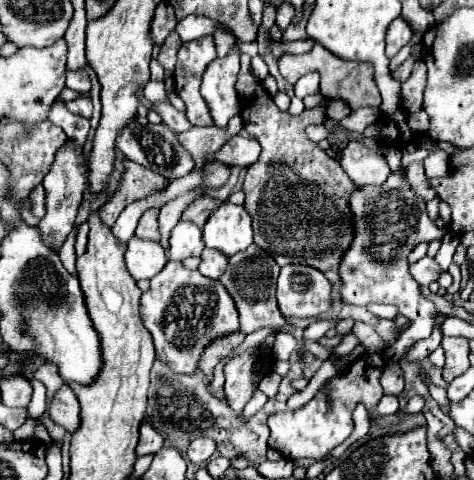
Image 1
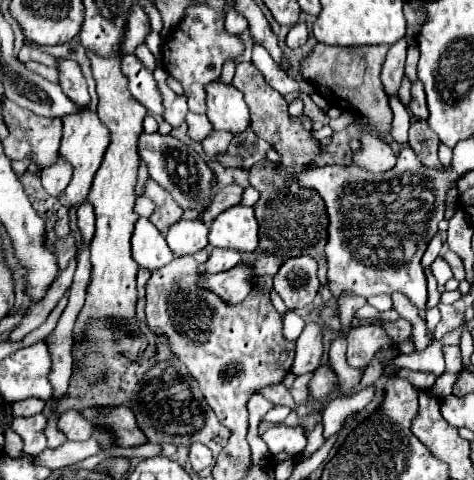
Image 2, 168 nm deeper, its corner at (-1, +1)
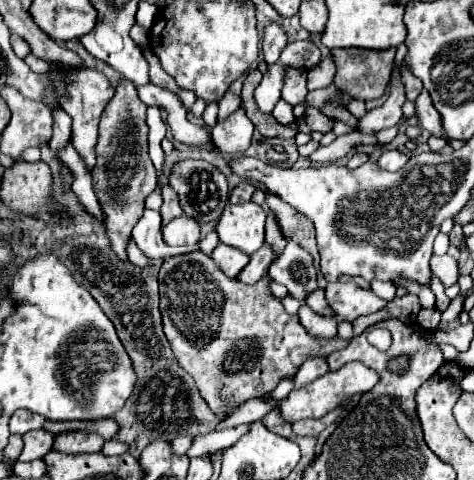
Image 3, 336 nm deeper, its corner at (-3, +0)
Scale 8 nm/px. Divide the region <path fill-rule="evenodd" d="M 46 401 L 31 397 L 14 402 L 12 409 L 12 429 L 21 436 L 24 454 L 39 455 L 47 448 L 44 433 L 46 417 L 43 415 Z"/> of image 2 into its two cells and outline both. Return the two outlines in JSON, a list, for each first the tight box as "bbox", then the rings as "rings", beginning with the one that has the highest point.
[{"bbox":[11,397,46,418],"rings":[[[35,397],[26,398],[26,400],[19,400],[18,402],[14,402],[11,406],[12,418],[31,417],[35,414],[43,413],[45,405],[46,401]]]},{"bbox":[11,413,48,456],"rings":[[[43,413],[31,417],[14,417],[11,427],[23,439],[24,454],[37,456],[48,447],[44,433],[46,417]]]}]

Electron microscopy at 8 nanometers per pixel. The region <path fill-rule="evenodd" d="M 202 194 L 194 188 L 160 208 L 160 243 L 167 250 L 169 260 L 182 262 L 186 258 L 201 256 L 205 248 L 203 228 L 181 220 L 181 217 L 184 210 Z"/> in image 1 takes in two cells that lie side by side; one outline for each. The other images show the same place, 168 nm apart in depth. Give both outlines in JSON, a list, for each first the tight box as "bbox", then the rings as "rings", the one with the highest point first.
[{"bbox":[158,188,204,250],"rings":[[[194,188],[160,208],[160,214],[158,216],[158,224],[161,234],[160,243],[165,250],[169,249],[170,232],[181,220],[184,210],[202,194],[204,193],[200,192],[197,188]]]},{"bbox":[169,220,204,262],"rings":[[[180,220],[170,232],[169,260],[182,262],[186,258],[201,256],[204,248],[203,228],[194,223]]]}]

